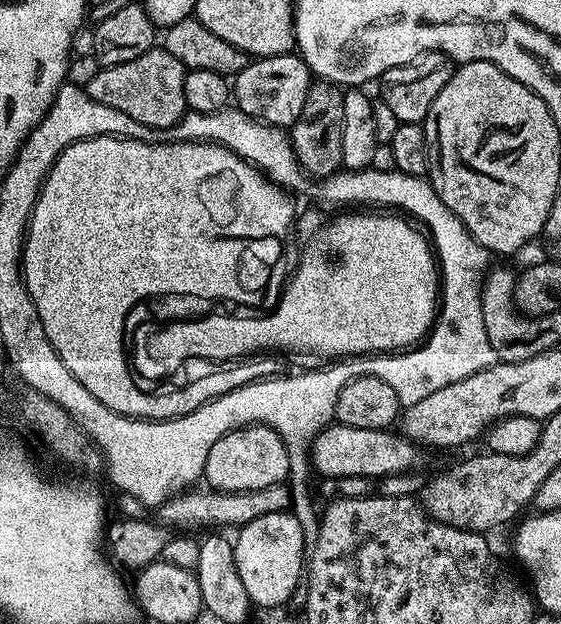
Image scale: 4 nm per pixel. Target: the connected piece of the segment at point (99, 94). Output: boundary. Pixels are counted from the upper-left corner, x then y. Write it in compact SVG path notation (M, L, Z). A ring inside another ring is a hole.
M155 46L147 50L147 54L139 54L139 58L131 58L131 62L98 67L95 78L83 87L88 96L95 98L95 102L123 110L123 114L135 118L135 122L143 122L143 126L171 128L180 123L187 111L183 94L186 71L175 54L168 52L164 46Z

